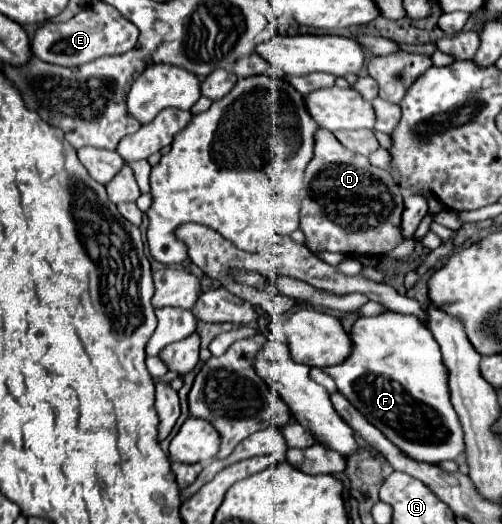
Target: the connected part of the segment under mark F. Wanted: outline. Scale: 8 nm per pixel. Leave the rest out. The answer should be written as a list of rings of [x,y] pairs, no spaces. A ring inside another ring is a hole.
[[[386,311],[382,315],[376,315],[376,317],[360,317],[352,331],[352,355],[340,363],[340,365],[334,365],[334,367],[324,367],[324,373],[328,373],[336,385],[338,385],[338,391],[374,425],[378,427],[400,451],[404,451],[408,457],[416,459],[416,461],[428,461],[428,463],[440,463],[440,461],[448,461],[448,459],[458,459],[464,455],[464,431],[462,431],[462,425],[460,425],[460,419],[452,407],[452,401],[450,401],[450,389],[448,389],[448,371],[446,371],[446,365],[442,363],[442,355],[440,355],[440,349],[438,349],[438,343],[436,339],[432,337],[430,329],[416,317],[416,315],[402,315],[402,313],[394,313],[394,311]]]

